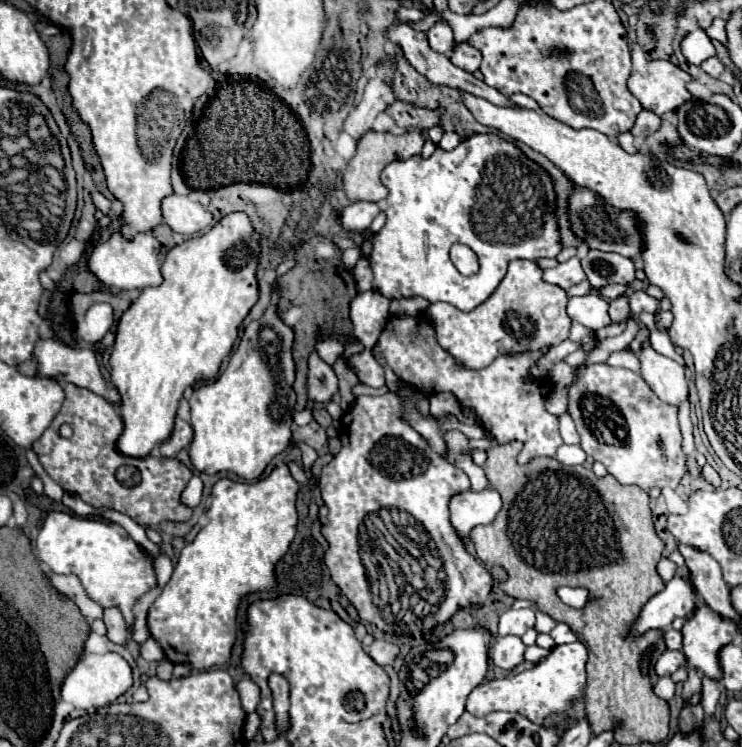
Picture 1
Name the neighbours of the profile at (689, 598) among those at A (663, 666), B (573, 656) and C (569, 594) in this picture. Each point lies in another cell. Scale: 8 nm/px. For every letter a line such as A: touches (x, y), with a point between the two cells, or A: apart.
A: apart
B: apart
C: apart

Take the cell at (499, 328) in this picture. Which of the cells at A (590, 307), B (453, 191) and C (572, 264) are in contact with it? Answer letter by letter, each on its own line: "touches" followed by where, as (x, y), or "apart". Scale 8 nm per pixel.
A: touches (566, 311)
B: touches (491, 293)
C: touches (552, 283)

